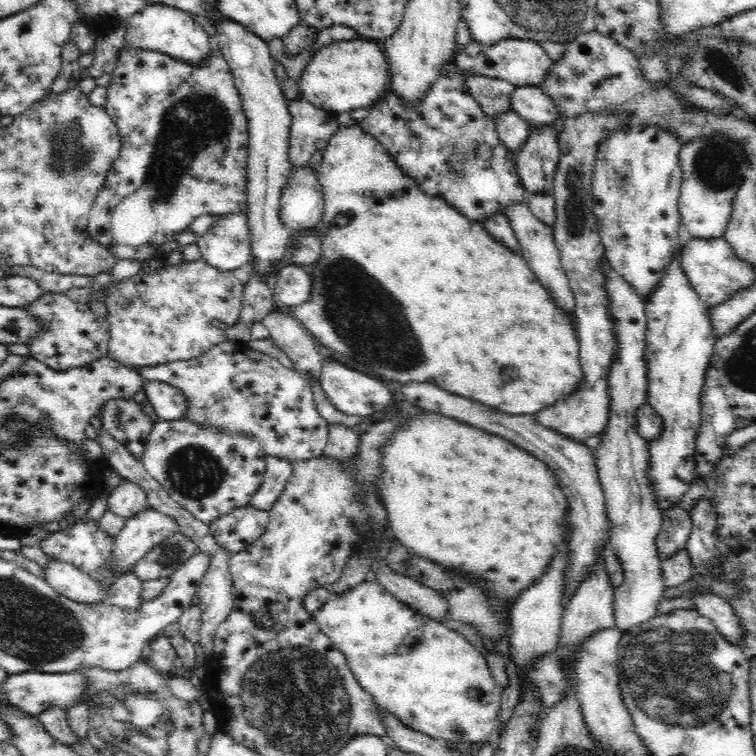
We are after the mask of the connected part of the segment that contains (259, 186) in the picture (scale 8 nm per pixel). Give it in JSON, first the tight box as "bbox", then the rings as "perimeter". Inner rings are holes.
{"bbox":[214,17,295,281],"perimeter":[[[221,17],[220,24],[215,27],[218,36],[214,37],[214,42],[222,50],[222,55],[230,67],[242,102],[242,110],[248,121],[249,151],[244,217],[250,231],[251,275],[271,281],[277,268],[289,259],[289,246],[295,234],[294,230],[280,220],[282,189],[293,170],[289,160],[291,114],[279,88],[278,67],[273,64],[267,42],[224,17]]]}

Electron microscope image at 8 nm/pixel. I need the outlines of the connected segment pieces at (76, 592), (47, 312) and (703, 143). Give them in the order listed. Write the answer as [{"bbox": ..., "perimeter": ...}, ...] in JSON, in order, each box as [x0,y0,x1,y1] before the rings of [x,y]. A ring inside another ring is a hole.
[{"bbox":[45,560,107,606],"perimeter":[[[51,560],[45,571],[45,582],[59,595],[88,606],[103,605],[107,600],[102,586],[70,563]]]},{"bbox":[26,293,108,371],"perimeter":[[[50,293],[40,295],[26,308],[34,318],[43,322],[43,329],[28,345],[32,358],[54,370],[64,371],[108,356],[108,321],[90,312],[87,304],[74,304],[64,293]]]},{"bbox":[677,134,752,239],"perimeter":[[[714,134],[708,137],[697,135],[696,138],[681,143],[678,156],[682,170],[682,182],[677,205],[684,235],[698,239],[722,237],[730,220],[734,197],[745,180],[744,173],[752,168],[743,148],[724,135]]]}]

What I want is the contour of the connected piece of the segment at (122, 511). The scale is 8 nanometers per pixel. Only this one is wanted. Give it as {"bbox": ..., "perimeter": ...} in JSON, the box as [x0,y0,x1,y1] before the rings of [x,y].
{"bbox":[107,479,149,520],"perimeter":[[[123,479],[110,493],[107,502],[110,512],[126,520],[149,507],[144,489],[139,484],[126,479]]]}

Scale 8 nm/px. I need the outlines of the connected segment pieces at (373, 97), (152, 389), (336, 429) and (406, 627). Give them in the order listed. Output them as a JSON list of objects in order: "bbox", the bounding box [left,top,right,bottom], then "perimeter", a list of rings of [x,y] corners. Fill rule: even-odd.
[{"bbox":[298,38,389,114],"perimeter":[[[365,38],[328,44],[311,57],[298,80],[302,100],[331,114],[350,113],[356,108],[370,108],[386,93],[389,82],[389,65],[385,53]]]},{"bbox":[141,381,186,420],"perimeter":[[[143,381],[141,387],[159,420],[182,419],[186,410],[186,399],[184,395],[180,395],[180,390],[158,381]]]},{"bbox":[323,424,361,465],"perimeter":[[[329,424],[328,430],[329,437],[323,456],[334,459],[340,465],[355,461],[361,452],[360,433],[352,431],[350,427],[334,424]]]},{"bbox":[312,581,503,744],"perimeter":[[[366,581],[364,584],[350,589],[348,592],[338,596],[334,595],[334,598],[330,599],[326,604],[323,604],[323,607],[318,609],[312,617],[316,621],[316,624],[318,624],[319,629],[324,634],[327,634],[328,639],[334,644],[334,647],[344,654],[352,674],[356,677],[360,686],[362,686],[366,692],[369,692],[375,704],[378,704],[386,710],[386,712],[396,716],[396,718],[408,728],[422,732],[422,734],[426,734],[432,738],[439,739],[443,743],[450,741],[452,743],[472,744],[484,741],[490,732],[498,726],[498,710],[503,690],[500,689],[500,686],[496,685],[492,675],[490,675],[490,669],[488,668],[485,656],[472,646],[462,634],[448,629],[448,626],[440,621],[418,613],[413,608],[410,608],[409,604],[398,600],[395,596],[388,593],[378,582]]]}]

